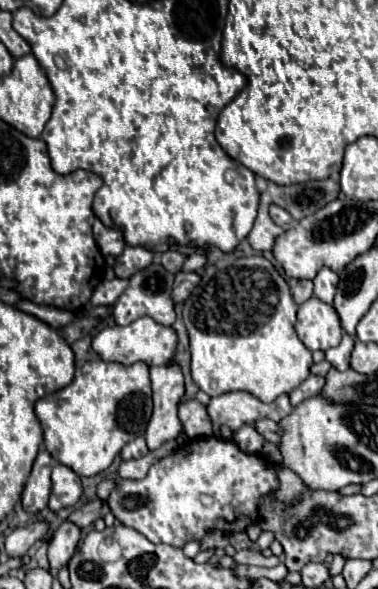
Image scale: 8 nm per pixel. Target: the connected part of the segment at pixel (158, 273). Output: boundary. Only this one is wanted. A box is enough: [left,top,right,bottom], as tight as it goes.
[114,256,176,326]

